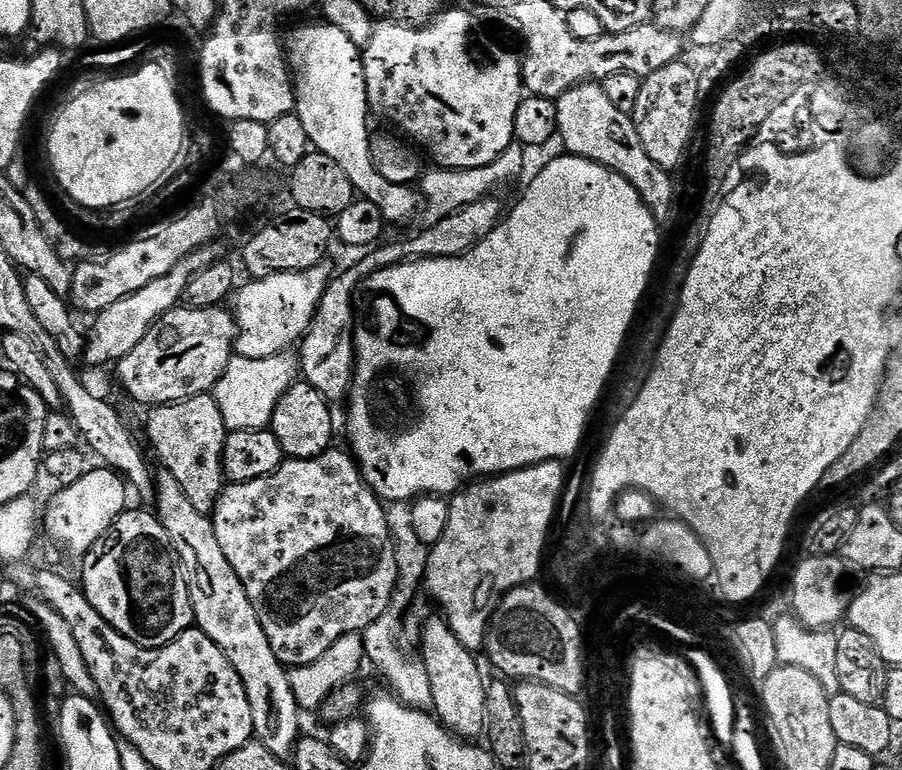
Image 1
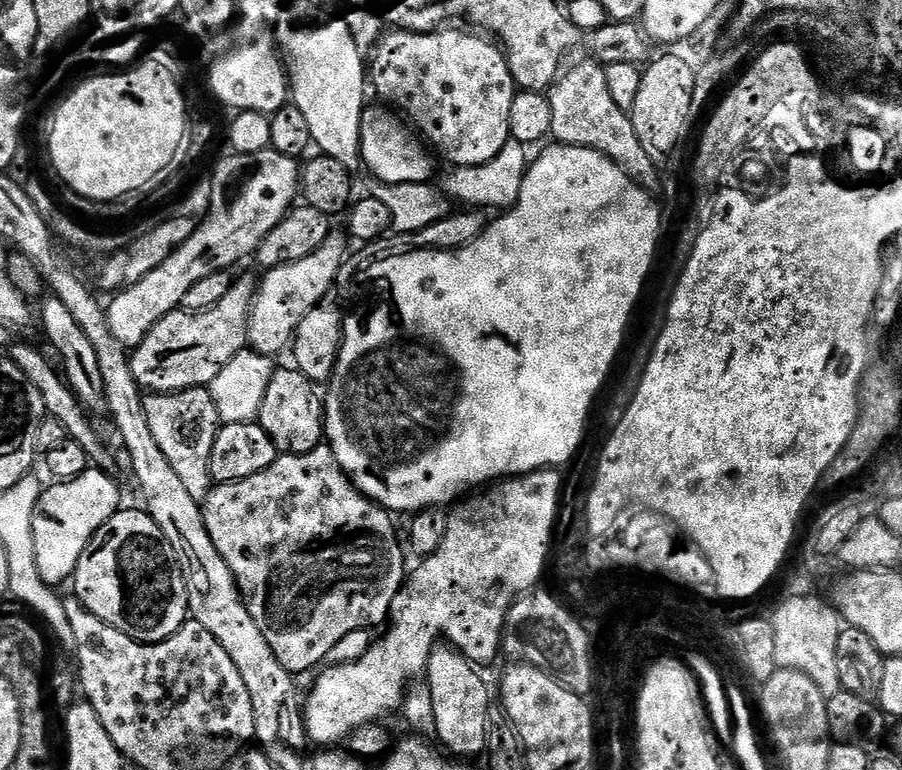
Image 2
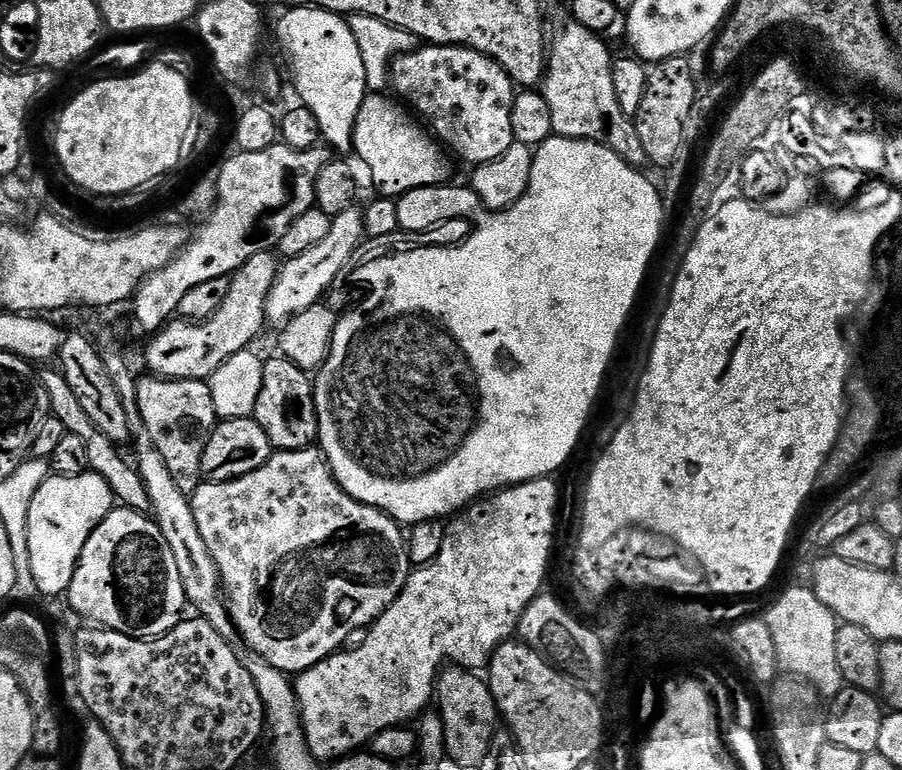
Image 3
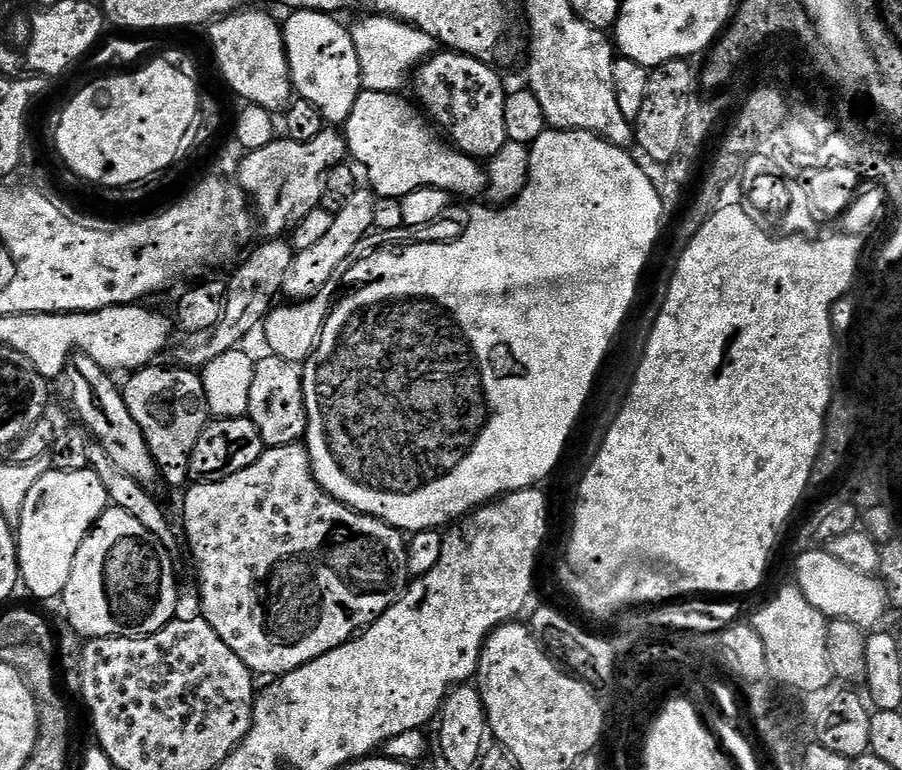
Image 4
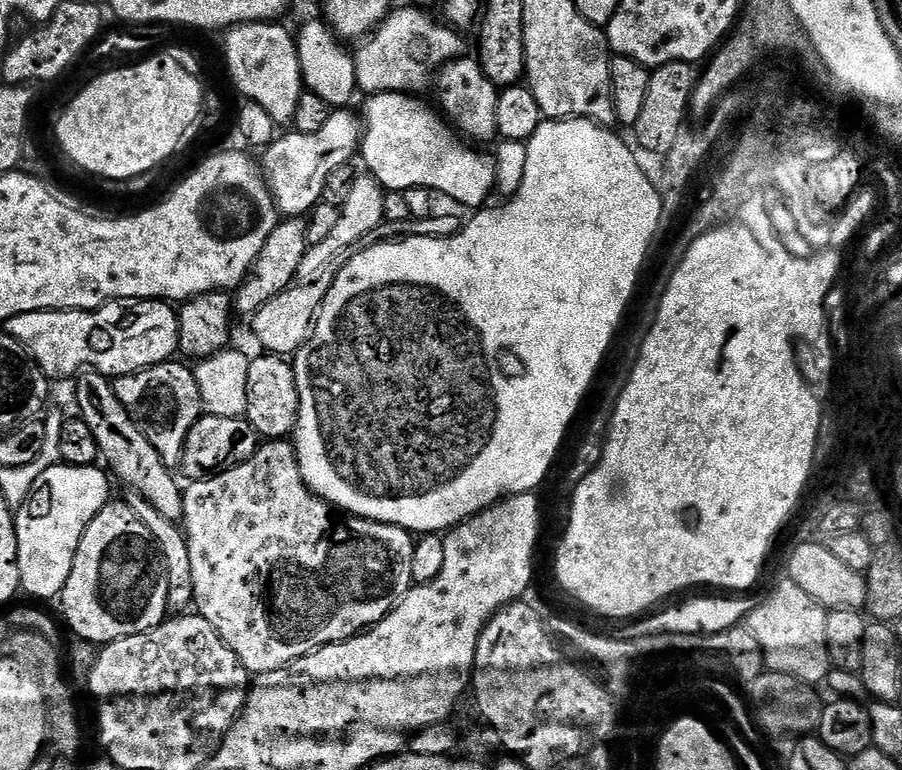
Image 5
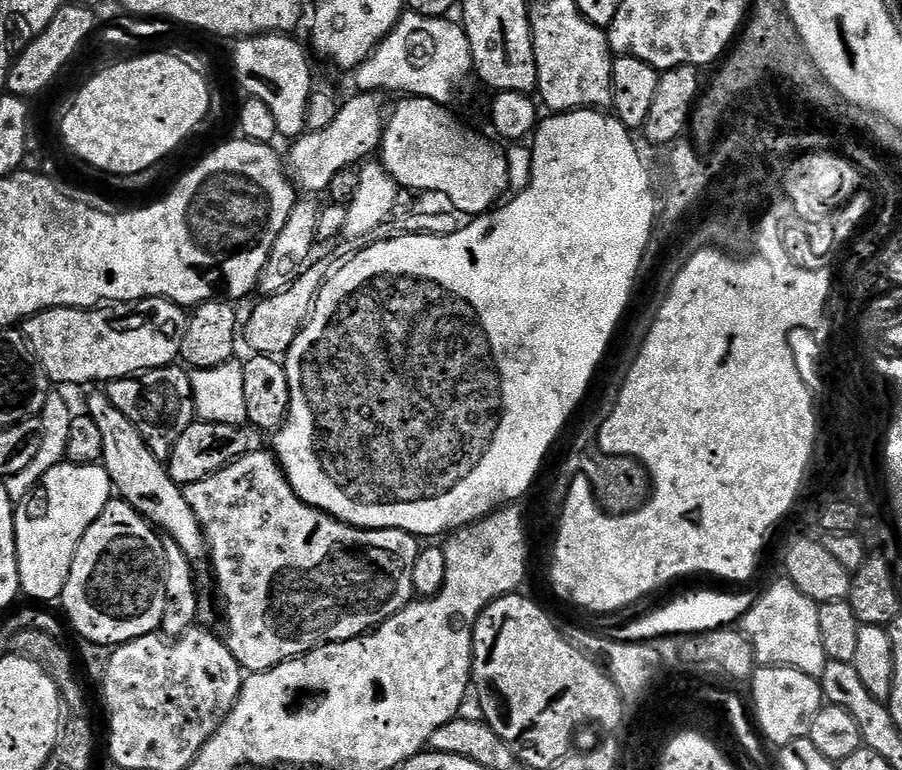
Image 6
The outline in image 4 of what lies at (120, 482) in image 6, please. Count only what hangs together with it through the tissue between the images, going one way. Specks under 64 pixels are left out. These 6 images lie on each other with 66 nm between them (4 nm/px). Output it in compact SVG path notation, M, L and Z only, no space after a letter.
M73 355L66 369L66 381L72 387L72 404L80 415L79 423L88 429L89 436L95 443L110 454L110 462L122 470L122 474L130 474L140 484L152 486L157 483L158 469L156 459L150 454L150 446L146 446L146 438L142 430L138 430L138 422L130 418L130 410L126 410L124 393L119 383L111 380L109 373L94 358Z

